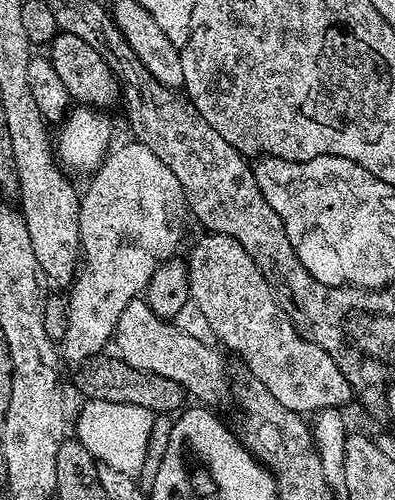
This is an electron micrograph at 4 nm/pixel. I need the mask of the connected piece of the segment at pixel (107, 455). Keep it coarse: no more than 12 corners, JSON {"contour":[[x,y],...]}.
{"contour":[[85,400],[75,438],[125,476],[145,470],[155,414]]}

